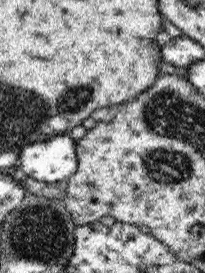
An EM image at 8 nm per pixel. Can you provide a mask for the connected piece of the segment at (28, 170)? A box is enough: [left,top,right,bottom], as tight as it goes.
[19,133,77,183]

